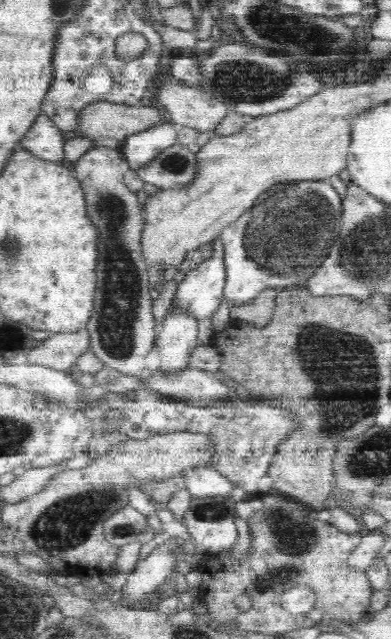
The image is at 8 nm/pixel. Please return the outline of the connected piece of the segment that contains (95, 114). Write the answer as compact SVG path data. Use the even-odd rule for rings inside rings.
M100 101L92 103L89 107L82 110L80 121L79 131L81 131L84 136L107 140L109 143L117 142L125 137L138 134L146 129L160 125L174 125L177 127L178 131L181 128L173 122L171 114L158 104L127 107L126 105Z

